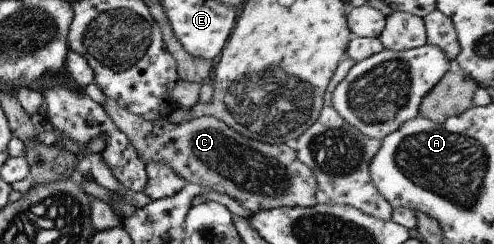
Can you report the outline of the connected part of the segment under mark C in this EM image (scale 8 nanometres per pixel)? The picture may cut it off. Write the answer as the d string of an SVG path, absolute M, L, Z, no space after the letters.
M106 97L103 108L116 127L131 141L144 165L164 162L186 182L201 185L206 191L228 194L252 213L282 206L308 207L317 204L315 193L318 182L314 172L298 159L297 153L287 144L267 144L247 138L213 115L192 117L176 124L169 122L167 118L150 121L130 113L113 97Z

